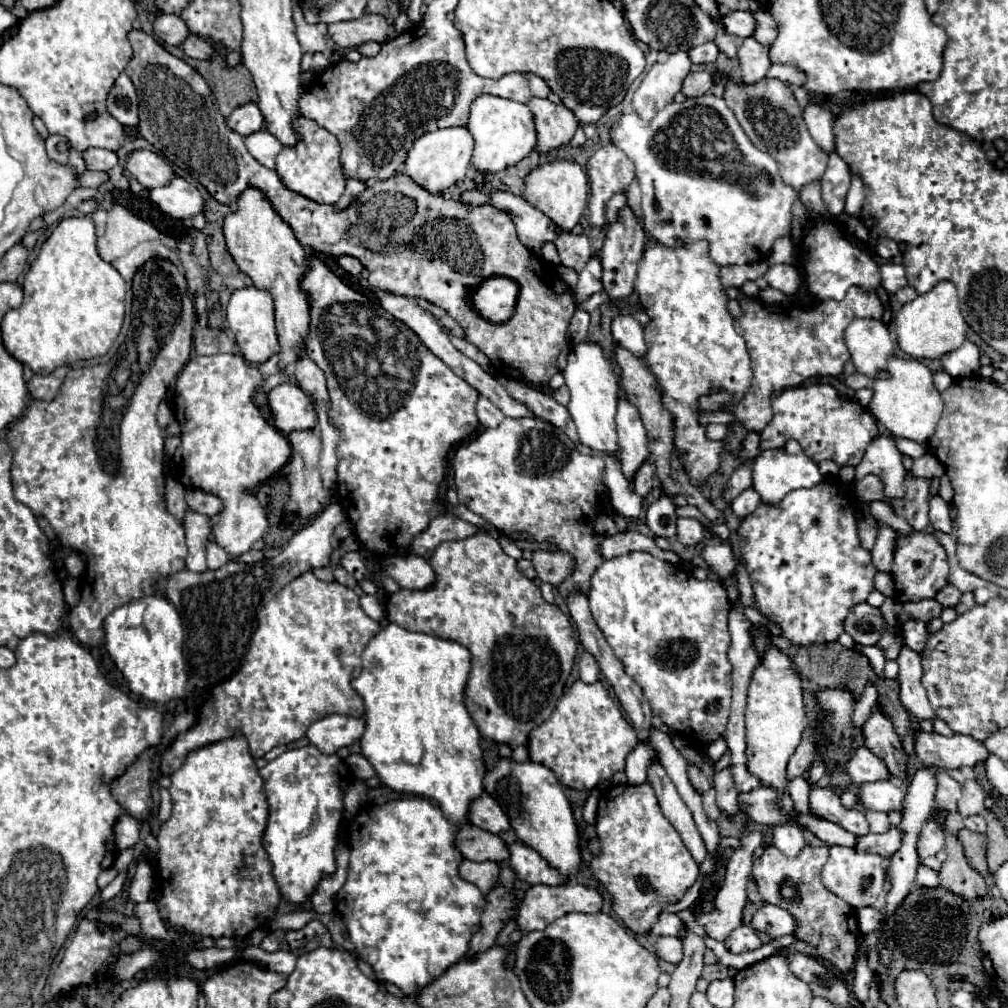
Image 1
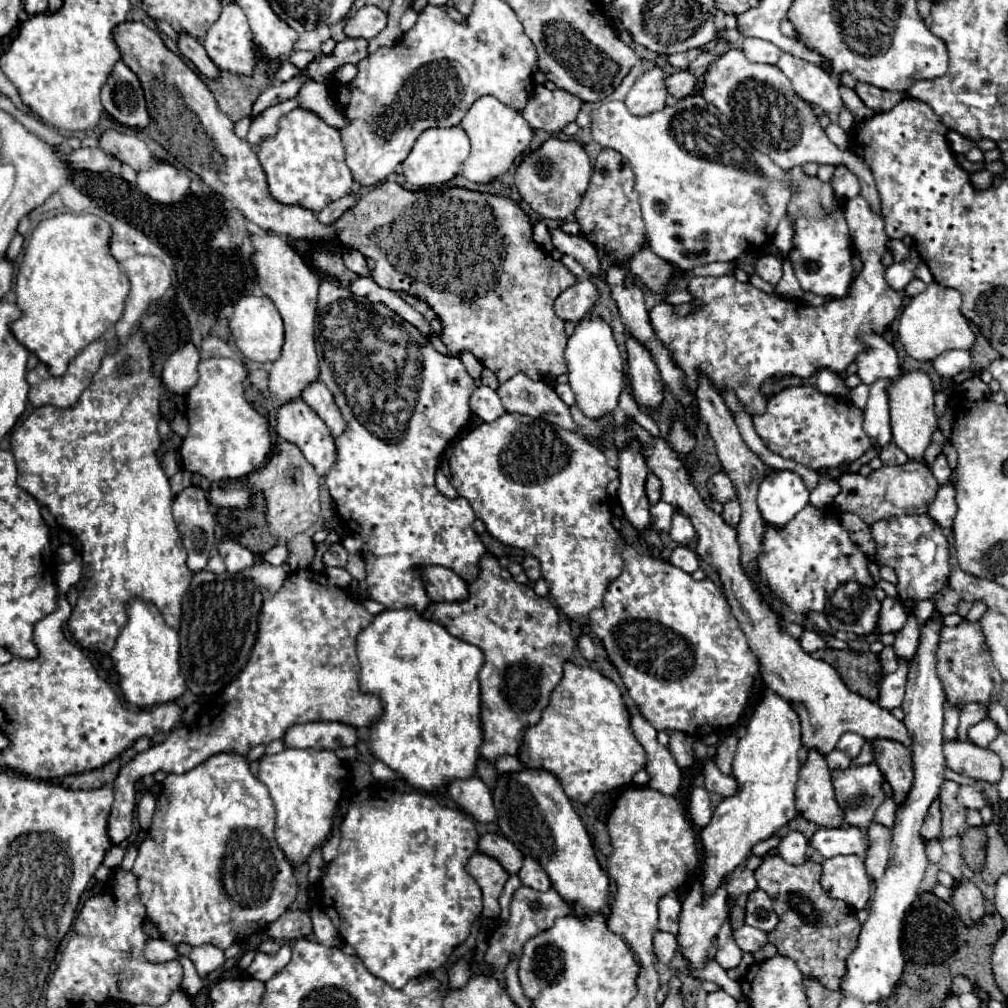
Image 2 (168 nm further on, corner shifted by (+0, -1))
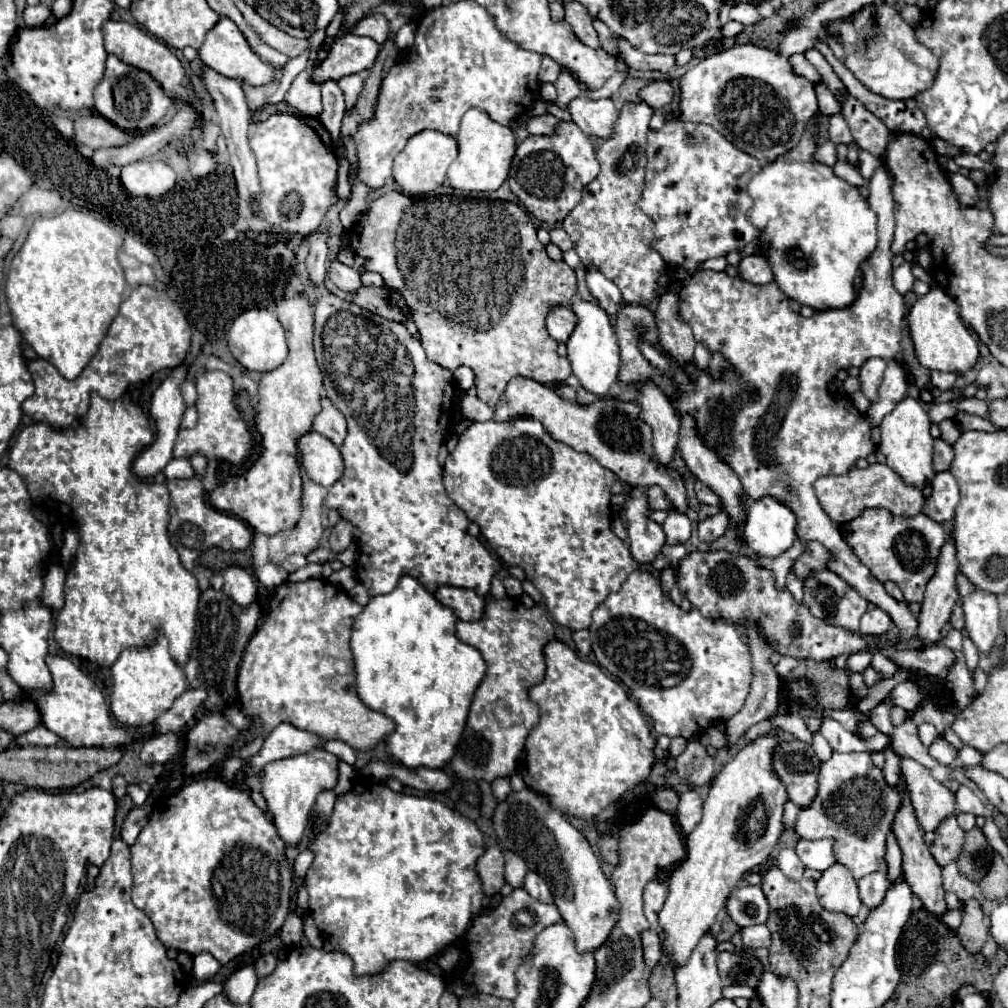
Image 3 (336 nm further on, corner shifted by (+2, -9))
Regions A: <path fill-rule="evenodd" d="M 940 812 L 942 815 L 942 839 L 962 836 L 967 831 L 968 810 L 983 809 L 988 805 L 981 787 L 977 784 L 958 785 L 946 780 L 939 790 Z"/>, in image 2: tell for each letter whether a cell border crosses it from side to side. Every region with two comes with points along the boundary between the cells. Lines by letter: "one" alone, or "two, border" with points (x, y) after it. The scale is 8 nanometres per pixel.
A: two, border (960, 785), (955, 797), (961, 805), (968, 809)

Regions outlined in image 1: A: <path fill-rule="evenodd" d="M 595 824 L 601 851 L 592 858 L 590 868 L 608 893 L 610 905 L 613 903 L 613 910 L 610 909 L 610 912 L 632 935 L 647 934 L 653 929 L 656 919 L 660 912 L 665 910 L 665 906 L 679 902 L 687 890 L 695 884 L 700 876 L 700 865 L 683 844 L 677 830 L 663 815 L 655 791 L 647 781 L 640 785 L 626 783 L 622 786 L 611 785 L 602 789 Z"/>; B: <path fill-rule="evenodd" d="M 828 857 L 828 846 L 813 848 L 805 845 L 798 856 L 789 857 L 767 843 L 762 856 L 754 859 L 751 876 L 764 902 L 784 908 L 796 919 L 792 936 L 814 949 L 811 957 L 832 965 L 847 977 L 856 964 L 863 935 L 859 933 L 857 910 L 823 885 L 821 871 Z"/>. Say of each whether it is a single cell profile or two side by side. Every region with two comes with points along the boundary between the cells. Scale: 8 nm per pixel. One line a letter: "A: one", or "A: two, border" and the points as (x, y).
A: one
B: one

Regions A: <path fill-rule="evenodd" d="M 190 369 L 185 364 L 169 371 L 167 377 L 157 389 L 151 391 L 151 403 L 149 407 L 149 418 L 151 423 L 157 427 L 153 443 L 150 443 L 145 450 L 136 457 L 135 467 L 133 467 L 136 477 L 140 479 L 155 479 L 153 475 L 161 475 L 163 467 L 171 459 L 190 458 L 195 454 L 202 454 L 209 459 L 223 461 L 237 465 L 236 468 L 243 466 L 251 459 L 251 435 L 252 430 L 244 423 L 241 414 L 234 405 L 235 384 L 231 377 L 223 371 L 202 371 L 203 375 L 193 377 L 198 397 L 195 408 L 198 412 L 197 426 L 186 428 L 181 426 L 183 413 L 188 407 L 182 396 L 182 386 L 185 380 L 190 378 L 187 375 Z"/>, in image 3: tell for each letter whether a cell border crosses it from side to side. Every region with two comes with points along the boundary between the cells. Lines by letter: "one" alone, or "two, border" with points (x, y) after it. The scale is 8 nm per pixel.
A: two, border (180, 425), (177, 429), (172, 449), (173, 458)

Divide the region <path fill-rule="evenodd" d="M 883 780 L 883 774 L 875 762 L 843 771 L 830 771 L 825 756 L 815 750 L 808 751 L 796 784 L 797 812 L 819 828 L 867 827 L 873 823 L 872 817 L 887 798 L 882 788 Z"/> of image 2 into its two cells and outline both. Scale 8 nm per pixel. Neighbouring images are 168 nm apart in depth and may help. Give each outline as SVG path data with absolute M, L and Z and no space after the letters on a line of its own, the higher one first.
M808 751L804 766L800 766L796 784L796 808L801 817L820 827L846 827L844 808L836 799L832 776L825 756Z
M875 762L843 771L832 771L836 799L844 808L846 826L864 828L872 824L872 817L883 804L883 774Z

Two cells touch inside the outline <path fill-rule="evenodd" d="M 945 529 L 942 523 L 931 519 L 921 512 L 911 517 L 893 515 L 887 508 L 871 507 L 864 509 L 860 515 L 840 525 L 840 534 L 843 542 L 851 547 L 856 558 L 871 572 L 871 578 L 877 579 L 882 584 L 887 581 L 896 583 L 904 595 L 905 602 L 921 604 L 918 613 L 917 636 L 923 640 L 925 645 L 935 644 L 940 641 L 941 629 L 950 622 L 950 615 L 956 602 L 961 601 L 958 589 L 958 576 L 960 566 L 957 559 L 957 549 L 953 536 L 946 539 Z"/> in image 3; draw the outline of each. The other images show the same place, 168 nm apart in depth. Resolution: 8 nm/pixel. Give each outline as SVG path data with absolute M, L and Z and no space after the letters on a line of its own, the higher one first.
M884 507L864 509L860 515L840 525L843 542L871 572L871 578L882 584L887 581L896 583L907 604L923 602L927 582L935 574L937 556L946 540L945 533L942 523L923 512L903 517L893 515Z
M953 536L948 537L942 545L939 555L935 574L927 582L923 602L921 602L920 613L918 613L917 636L923 640L925 645L935 644L940 641L941 629L950 622L950 615L956 602L961 601L958 589L958 576L960 575L960 566L957 559L957 549Z

